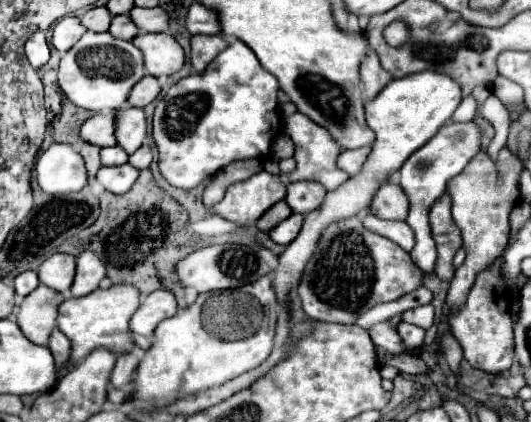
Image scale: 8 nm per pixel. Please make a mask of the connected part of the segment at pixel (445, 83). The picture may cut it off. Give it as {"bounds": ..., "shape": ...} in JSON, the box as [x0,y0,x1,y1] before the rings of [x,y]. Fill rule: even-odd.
{"bounds":[274,71,462,329],"shape":[[[426,71],[426,73],[414,73],[408,77],[390,81],[374,99],[364,103],[366,123],[376,133],[376,141],[374,141],[372,151],[362,167],[362,173],[352,175],[344,185],[330,191],[318,209],[304,215],[304,225],[300,229],[300,235],[280,255],[280,263],[274,269],[274,289],[278,295],[280,307],[282,307],[282,311],[278,315],[278,327],[282,327],[282,329],[292,327],[290,307],[296,297],[292,293],[296,293],[296,287],[302,281],[304,269],[306,269],[308,261],[312,259],[314,251],[318,249],[318,241],[320,241],[324,229],[336,221],[360,215],[368,207],[374,193],[380,189],[380,185],[386,183],[394,173],[398,173],[400,167],[404,165],[404,161],[414,151],[418,151],[422,145],[426,145],[440,131],[440,127],[444,127],[450,121],[450,117],[452,117],[454,109],[460,105],[460,101],[462,101],[462,93],[460,93],[456,81],[452,81],[450,77],[444,77],[442,73]]]}

